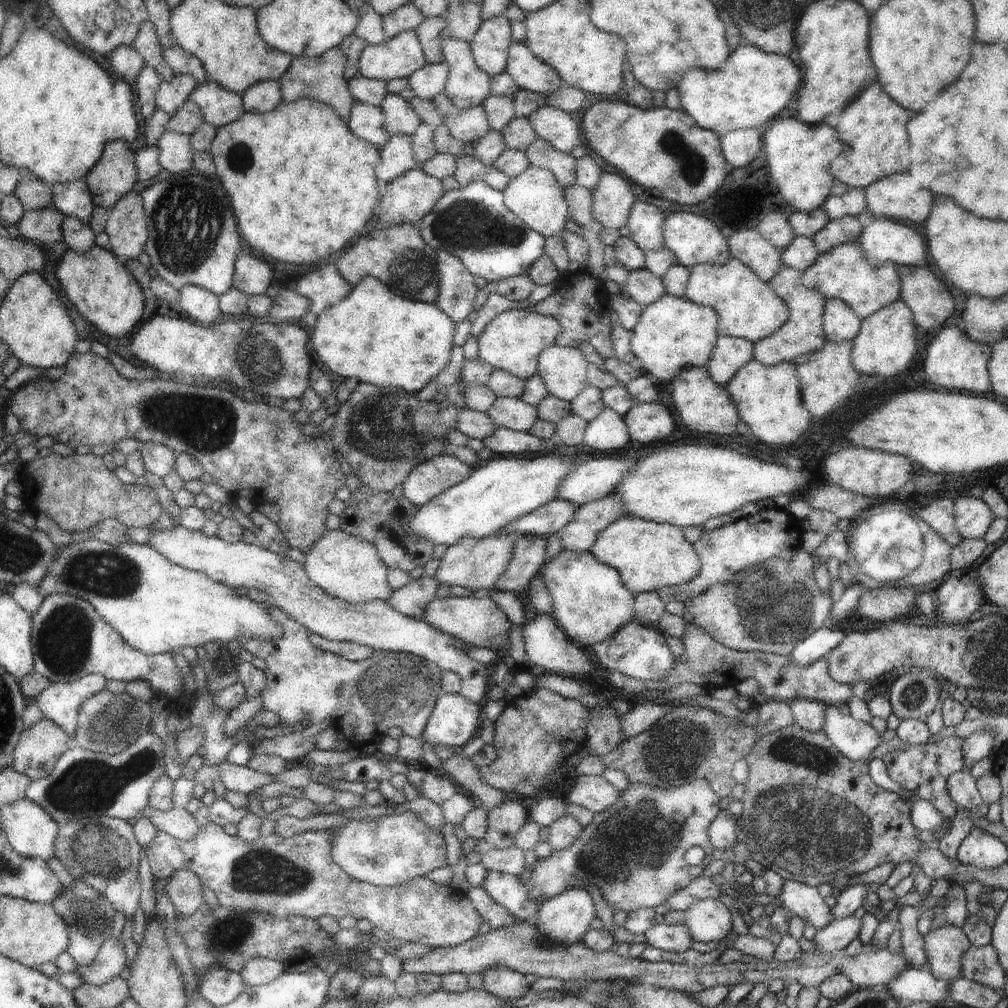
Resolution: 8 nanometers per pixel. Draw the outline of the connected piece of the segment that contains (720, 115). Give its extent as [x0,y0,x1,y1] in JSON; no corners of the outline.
[676,45,802,138]

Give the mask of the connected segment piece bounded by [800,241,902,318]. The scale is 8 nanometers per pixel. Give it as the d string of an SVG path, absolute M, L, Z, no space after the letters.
M856 241L837 244L828 252L820 253L816 262L802 272L800 282L809 289L818 289L827 299L844 301L861 318L874 314L888 303L896 302L902 295L898 266L889 262L872 265L867 253Z

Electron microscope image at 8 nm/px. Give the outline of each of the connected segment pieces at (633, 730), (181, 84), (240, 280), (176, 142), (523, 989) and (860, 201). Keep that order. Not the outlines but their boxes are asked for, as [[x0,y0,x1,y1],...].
[[621,702,671,738],[155,74,198,116],[234,252,272,295],[156,130,195,175],[481,967,529,1001],[821,181,867,220]]

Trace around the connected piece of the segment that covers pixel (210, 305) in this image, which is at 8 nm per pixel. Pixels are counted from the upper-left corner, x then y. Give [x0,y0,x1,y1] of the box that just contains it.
[179,285,220,325]

